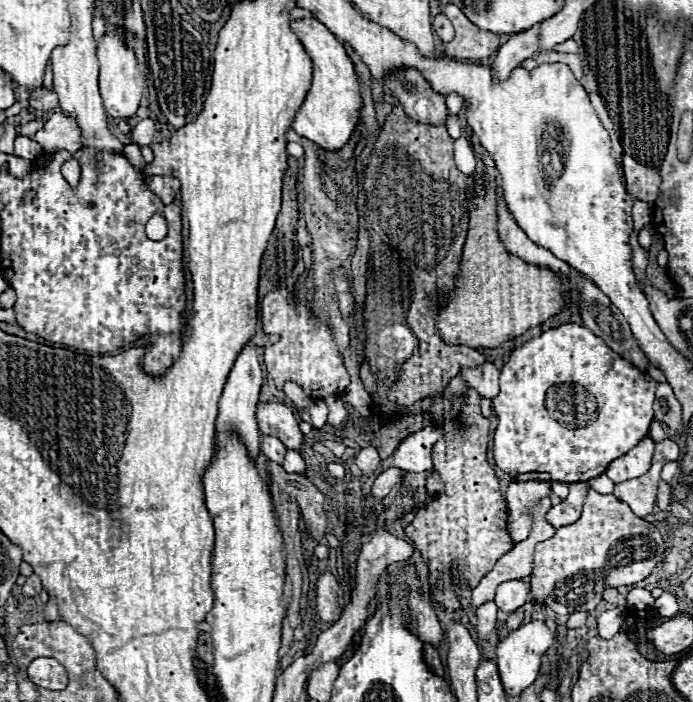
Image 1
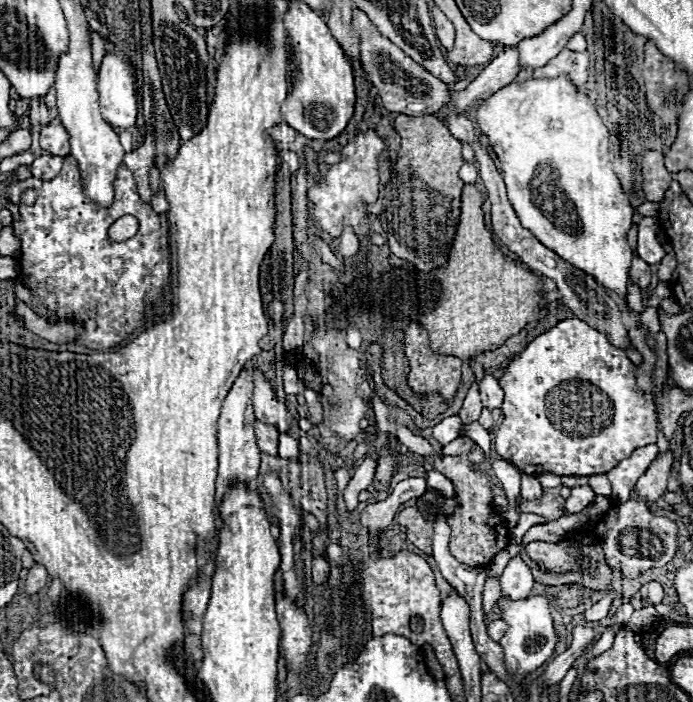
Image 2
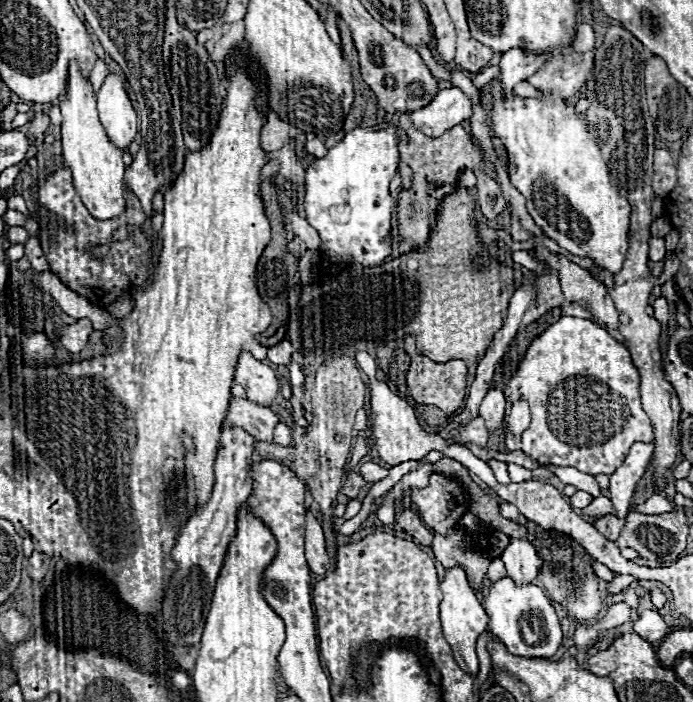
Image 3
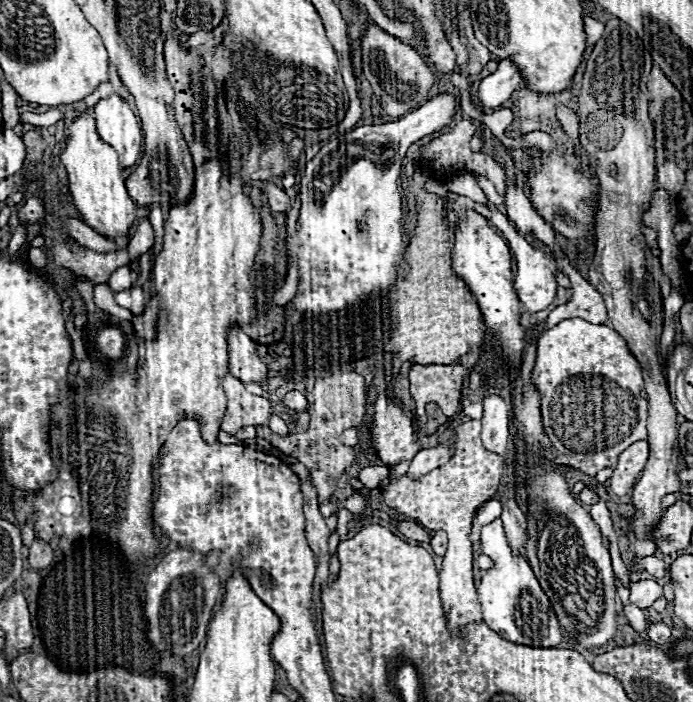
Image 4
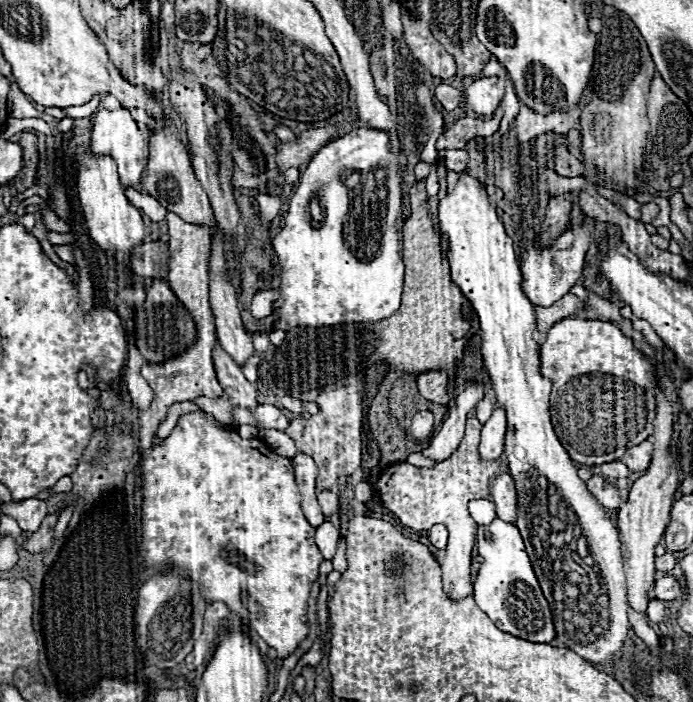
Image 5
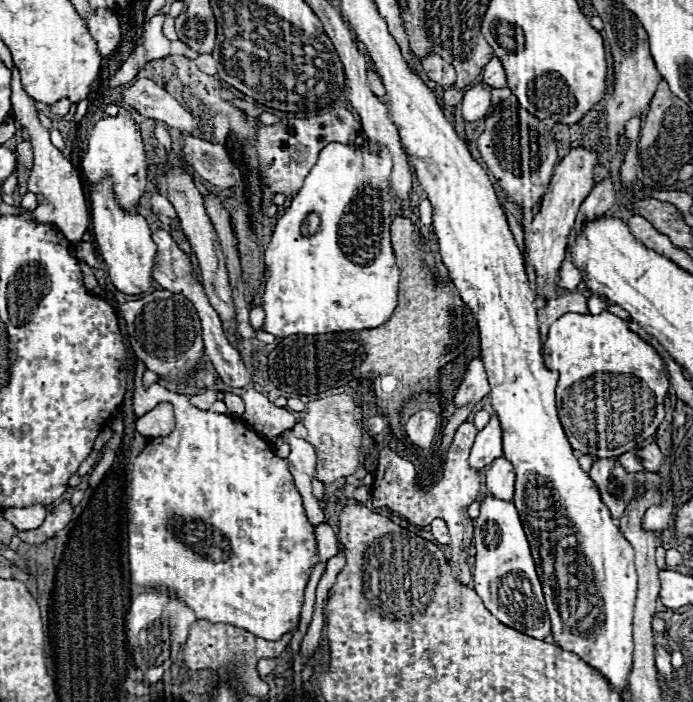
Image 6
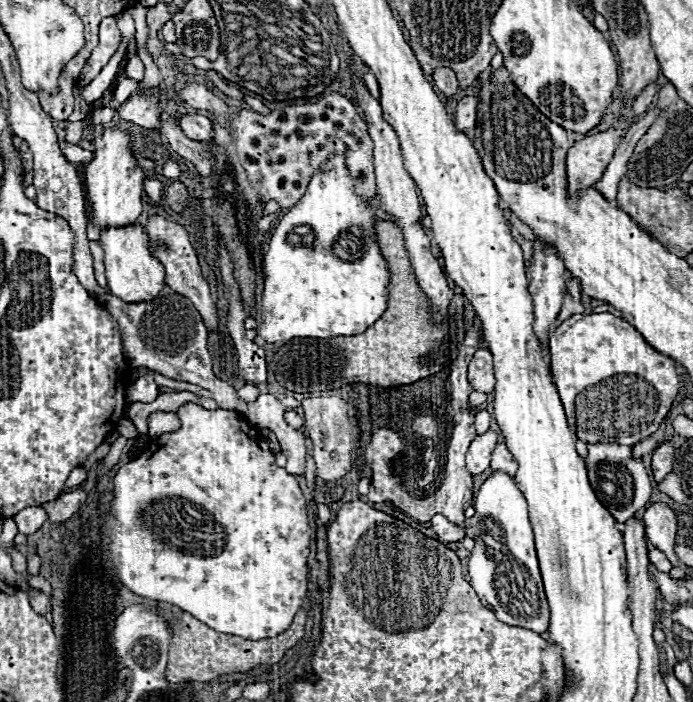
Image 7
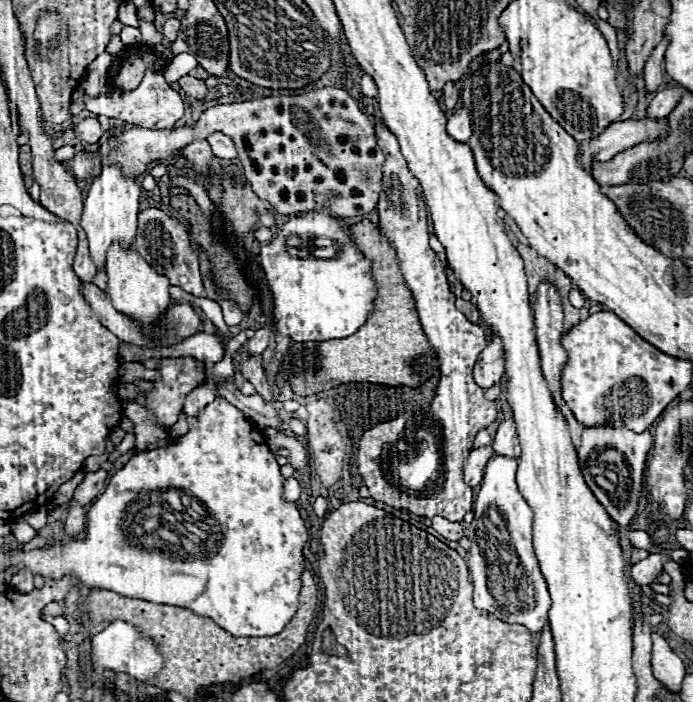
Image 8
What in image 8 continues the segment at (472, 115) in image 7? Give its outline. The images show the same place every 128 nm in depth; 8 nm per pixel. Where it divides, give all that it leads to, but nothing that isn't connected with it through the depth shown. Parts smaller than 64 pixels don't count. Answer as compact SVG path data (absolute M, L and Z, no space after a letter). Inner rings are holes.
M466 108L456 110L450 118L448 118L448 134L458 140L458 142L468 142L470 134L472 134L472 126L470 126L470 114Z

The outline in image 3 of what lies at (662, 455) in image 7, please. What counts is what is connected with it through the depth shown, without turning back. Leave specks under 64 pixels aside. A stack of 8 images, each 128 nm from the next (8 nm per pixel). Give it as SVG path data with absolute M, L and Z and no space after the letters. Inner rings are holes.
M634 442L624 464L610 476L610 494L612 494L610 500L614 506L614 514L620 520L624 520L628 514L628 508L632 504L632 492L640 482L642 474L646 472L652 460L652 454L654 454L652 444Z

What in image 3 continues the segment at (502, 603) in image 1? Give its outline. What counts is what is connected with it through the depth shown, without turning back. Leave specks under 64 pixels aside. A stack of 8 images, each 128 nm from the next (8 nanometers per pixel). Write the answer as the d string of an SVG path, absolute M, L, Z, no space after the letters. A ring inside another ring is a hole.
M510 538L510 544L506 546L506 550L502 552L500 558L506 566L508 578L512 578L514 584L518 584L518 586L524 586L524 584L530 584L532 580L536 580L536 576L540 574L540 568L542 568L542 560L538 558L534 546L526 540Z

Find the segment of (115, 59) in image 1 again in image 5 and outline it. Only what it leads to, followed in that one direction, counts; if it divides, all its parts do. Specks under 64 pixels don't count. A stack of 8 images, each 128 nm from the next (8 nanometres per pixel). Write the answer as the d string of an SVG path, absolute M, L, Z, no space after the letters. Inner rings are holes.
M100 108L96 112L94 128L92 128L92 150L98 154L110 154L118 162L118 174L120 174L122 186L140 184L146 170L144 162L148 158L148 144L136 126L136 120L130 116L126 108L118 108L118 110Z

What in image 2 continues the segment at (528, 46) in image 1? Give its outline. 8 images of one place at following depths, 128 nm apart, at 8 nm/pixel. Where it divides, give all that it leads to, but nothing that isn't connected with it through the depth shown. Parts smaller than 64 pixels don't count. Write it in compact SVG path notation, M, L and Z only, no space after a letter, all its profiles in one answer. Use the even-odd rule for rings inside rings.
M518 46L504 48L482 72L480 76L468 84L464 92L452 92L452 108L456 112L466 112L476 106L486 96L492 96L506 84L512 84L520 72L520 54Z

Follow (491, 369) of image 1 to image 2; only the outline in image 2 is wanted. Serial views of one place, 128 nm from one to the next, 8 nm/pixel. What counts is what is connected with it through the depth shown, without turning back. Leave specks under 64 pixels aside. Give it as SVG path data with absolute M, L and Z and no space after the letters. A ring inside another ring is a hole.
M486 374L482 380L480 380L480 396L482 396L482 404L490 410L494 408L500 408L502 404L502 398L504 398L504 392L502 388L498 386L498 380L492 376L492 374Z

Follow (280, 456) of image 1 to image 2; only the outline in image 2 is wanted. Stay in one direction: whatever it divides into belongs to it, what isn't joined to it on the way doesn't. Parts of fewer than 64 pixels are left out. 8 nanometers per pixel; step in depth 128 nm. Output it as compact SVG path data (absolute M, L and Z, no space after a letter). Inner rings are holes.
M258 420L254 424L254 430L256 430L256 438L258 438L260 450L264 454L276 456L278 454L278 430L276 428L270 428L268 424L262 424Z

